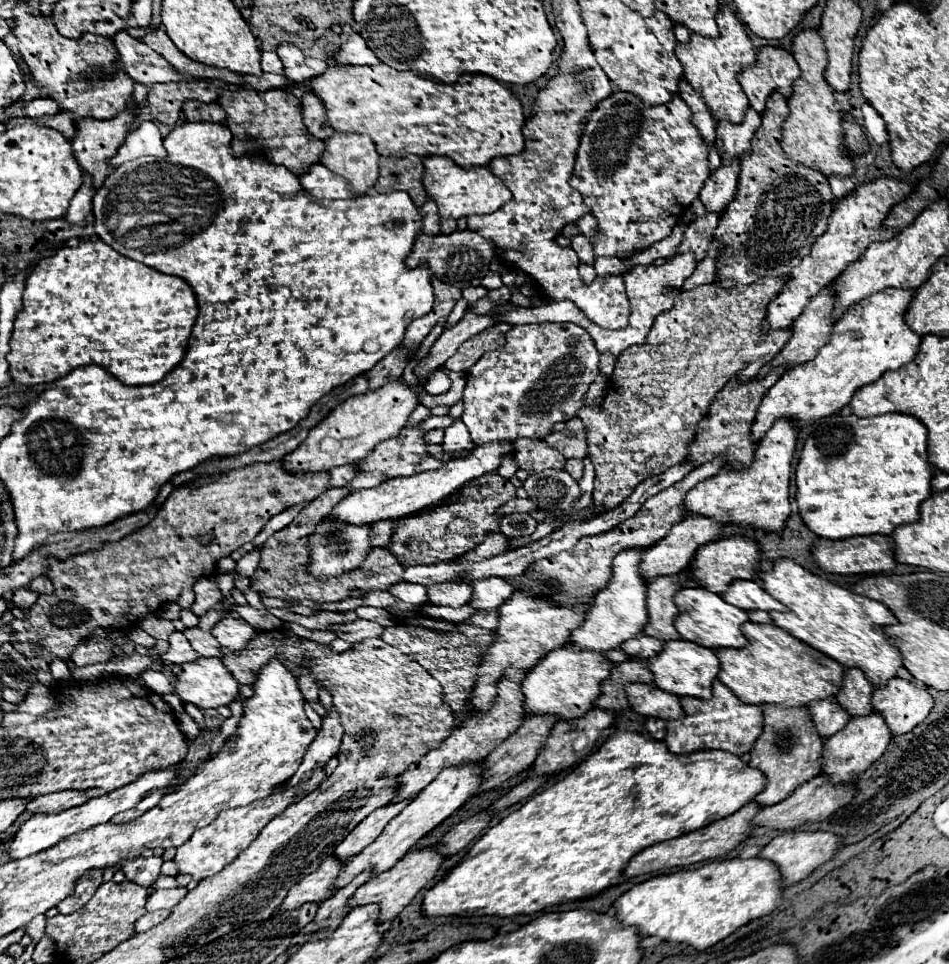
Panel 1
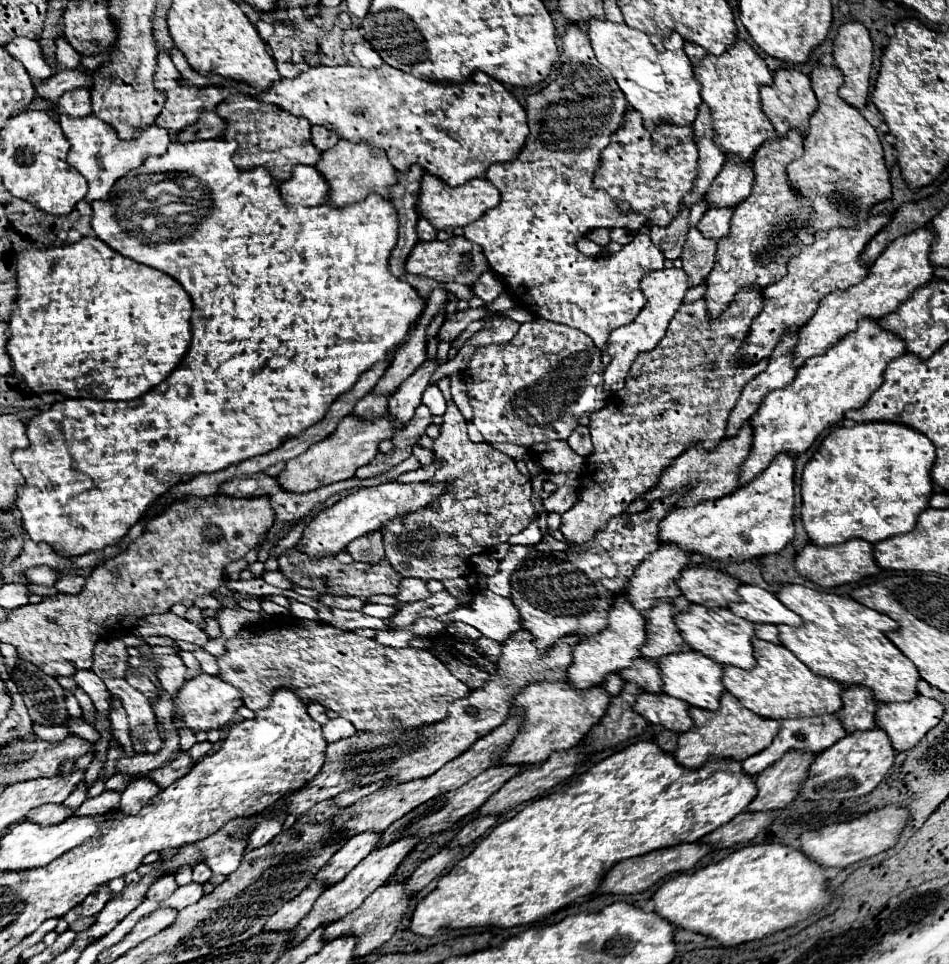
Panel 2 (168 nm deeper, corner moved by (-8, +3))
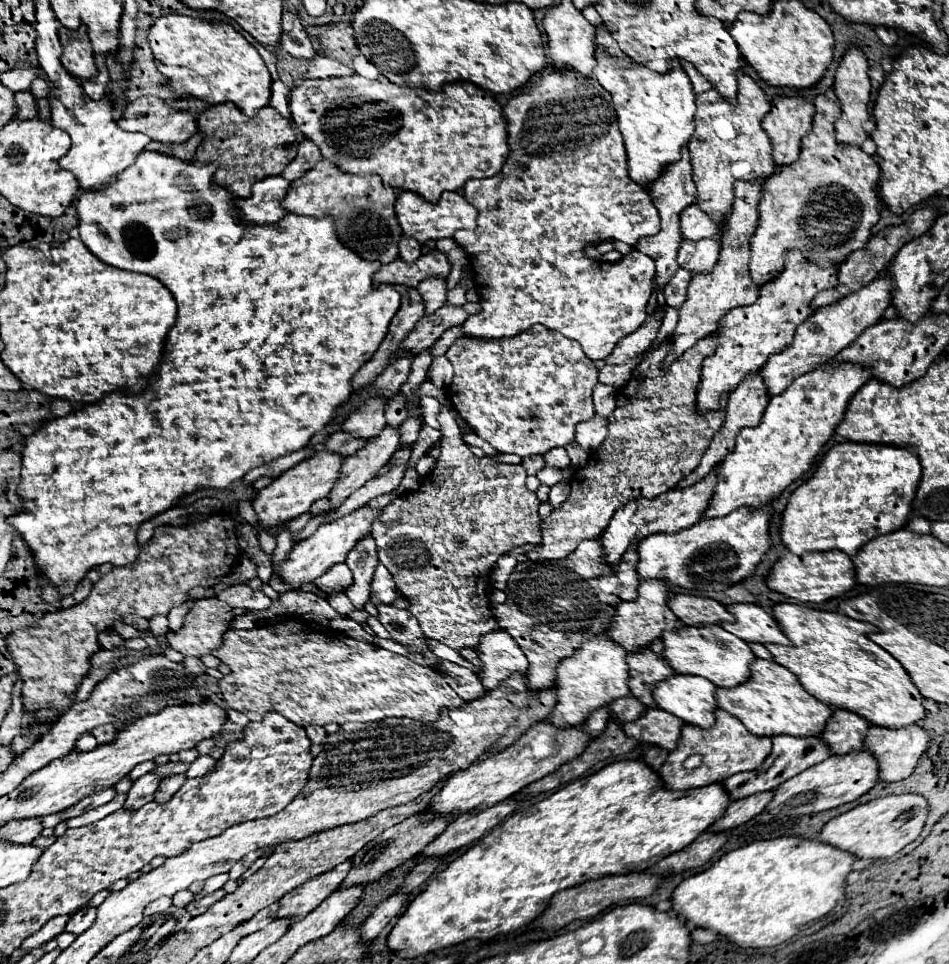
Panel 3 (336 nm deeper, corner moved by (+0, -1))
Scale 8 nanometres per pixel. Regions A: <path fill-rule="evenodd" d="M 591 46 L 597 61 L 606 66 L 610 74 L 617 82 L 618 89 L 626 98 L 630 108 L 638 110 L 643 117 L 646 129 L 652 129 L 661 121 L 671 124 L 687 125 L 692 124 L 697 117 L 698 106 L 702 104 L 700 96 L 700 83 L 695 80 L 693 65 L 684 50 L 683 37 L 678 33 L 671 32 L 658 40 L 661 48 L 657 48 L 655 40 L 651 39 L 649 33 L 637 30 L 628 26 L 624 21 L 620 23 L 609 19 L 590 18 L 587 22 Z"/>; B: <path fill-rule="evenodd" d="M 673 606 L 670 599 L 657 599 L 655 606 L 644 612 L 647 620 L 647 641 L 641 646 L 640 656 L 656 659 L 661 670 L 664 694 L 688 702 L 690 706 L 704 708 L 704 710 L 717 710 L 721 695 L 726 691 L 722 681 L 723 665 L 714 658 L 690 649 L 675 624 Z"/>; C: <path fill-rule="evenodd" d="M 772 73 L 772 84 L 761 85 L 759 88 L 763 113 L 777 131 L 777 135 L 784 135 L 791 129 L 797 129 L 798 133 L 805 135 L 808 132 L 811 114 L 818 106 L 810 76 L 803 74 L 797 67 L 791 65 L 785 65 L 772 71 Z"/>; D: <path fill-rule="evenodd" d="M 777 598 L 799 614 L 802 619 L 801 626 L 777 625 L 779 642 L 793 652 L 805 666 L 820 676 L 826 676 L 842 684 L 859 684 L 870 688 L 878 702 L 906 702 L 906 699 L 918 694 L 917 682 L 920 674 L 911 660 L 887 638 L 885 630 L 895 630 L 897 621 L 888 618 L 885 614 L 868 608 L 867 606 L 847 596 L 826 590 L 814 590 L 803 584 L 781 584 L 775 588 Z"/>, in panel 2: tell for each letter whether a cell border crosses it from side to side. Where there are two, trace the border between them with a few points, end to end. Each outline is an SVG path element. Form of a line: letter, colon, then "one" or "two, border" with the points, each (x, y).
A: one
B: two, border (689, 649), (662, 654), (656, 659)
C: one
D: one

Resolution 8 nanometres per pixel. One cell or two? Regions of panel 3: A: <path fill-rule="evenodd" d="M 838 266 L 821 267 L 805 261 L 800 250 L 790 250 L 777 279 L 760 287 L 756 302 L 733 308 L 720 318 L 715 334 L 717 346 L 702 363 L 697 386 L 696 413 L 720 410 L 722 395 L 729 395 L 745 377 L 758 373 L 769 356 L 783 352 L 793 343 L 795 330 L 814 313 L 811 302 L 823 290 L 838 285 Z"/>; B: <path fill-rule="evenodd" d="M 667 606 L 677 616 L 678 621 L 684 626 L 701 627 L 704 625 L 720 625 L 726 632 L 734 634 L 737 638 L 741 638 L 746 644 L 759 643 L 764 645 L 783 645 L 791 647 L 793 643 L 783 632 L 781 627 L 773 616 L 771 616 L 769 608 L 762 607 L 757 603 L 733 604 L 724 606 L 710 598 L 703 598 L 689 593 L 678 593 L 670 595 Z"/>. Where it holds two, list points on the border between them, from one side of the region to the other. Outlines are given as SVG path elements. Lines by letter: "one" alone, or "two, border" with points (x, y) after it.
A: one
B: two, border (726, 607), (733, 618), (730, 621), (723, 621), (719, 624)

